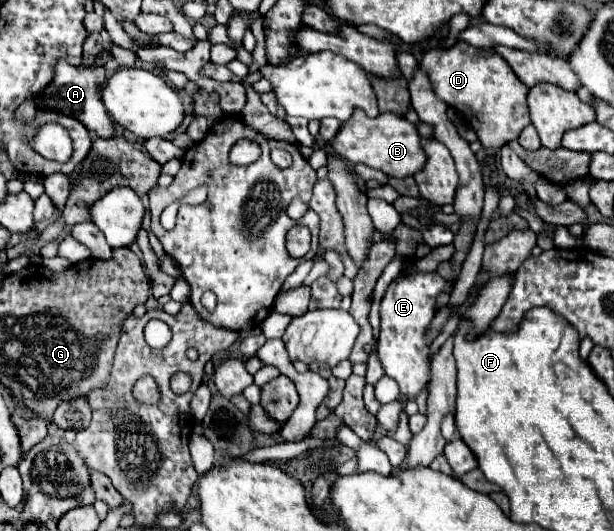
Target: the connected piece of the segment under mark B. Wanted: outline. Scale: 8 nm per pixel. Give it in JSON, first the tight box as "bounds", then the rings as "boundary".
{"bounds":[331,109,425,177],"boundary":[[[355,109],[353,115],[341,125],[341,131],[335,135],[335,139],[331,141],[331,149],[337,157],[351,165],[365,163],[391,177],[413,175],[425,163],[425,155],[415,125],[411,125],[407,119],[401,119],[395,113],[367,117],[361,109]]]}

